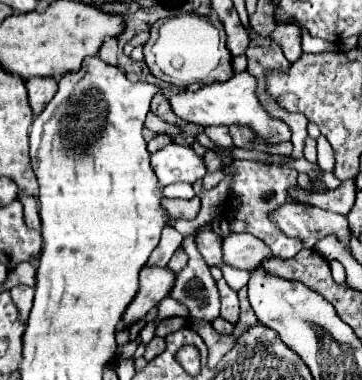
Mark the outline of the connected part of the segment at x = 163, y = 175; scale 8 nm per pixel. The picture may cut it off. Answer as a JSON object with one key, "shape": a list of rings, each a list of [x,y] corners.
{"shape":[[[169,144],[151,154],[151,168],[163,186],[173,182],[193,184],[207,174],[203,158],[199,158],[189,146]]]}

